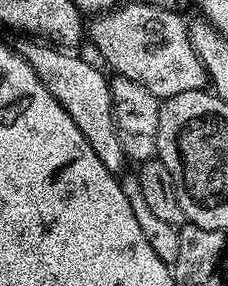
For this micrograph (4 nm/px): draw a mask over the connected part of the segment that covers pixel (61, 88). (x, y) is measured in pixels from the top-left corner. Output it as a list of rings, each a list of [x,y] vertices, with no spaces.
[[[38,40],[24,41],[28,42],[18,46],[18,53],[27,60],[30,68],[34,68],[38,80],[46,84],[46,92],[50,92],[50,96],[54,96],[54,100],[58,100],[58,104],[66,108],[66,116],[70,116],[70,120],[78,124],[78,132],[86,136],[86,144],[94,148],[94,156],[98,156],[98,160],[102,160],[102,164],[106,164],[106,168],[112,174],[123,175],[126,159],[122,140],[118,140],[116,131],[109,75],[103,69],[100,71],[94,63],[79,58],[76,52],[69,52],[52,44],[43,44]]]

